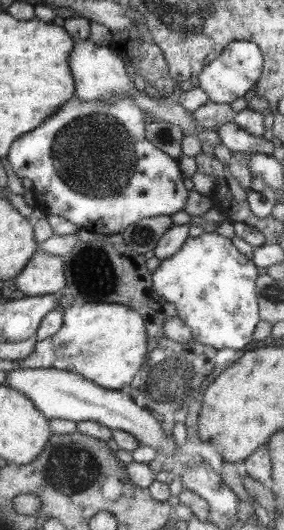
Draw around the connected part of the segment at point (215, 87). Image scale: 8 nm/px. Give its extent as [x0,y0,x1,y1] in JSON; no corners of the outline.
[196,41,263,103]

